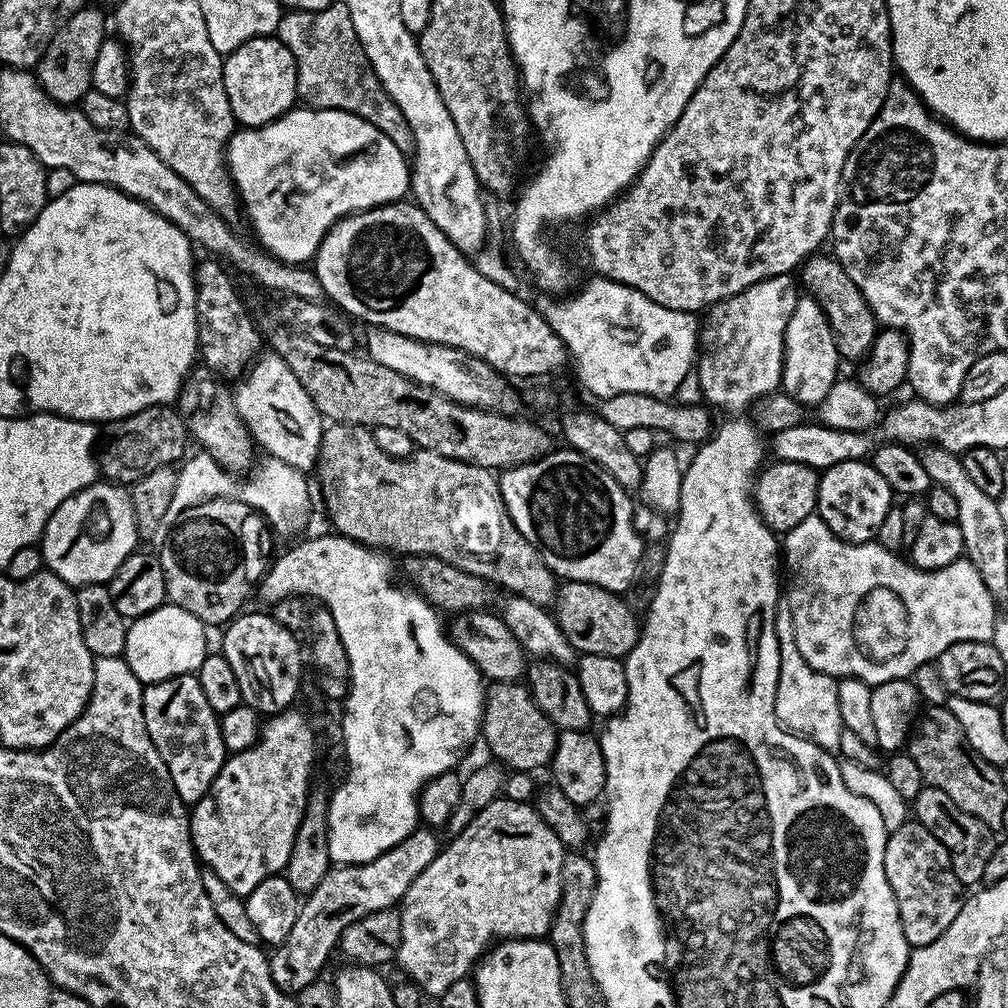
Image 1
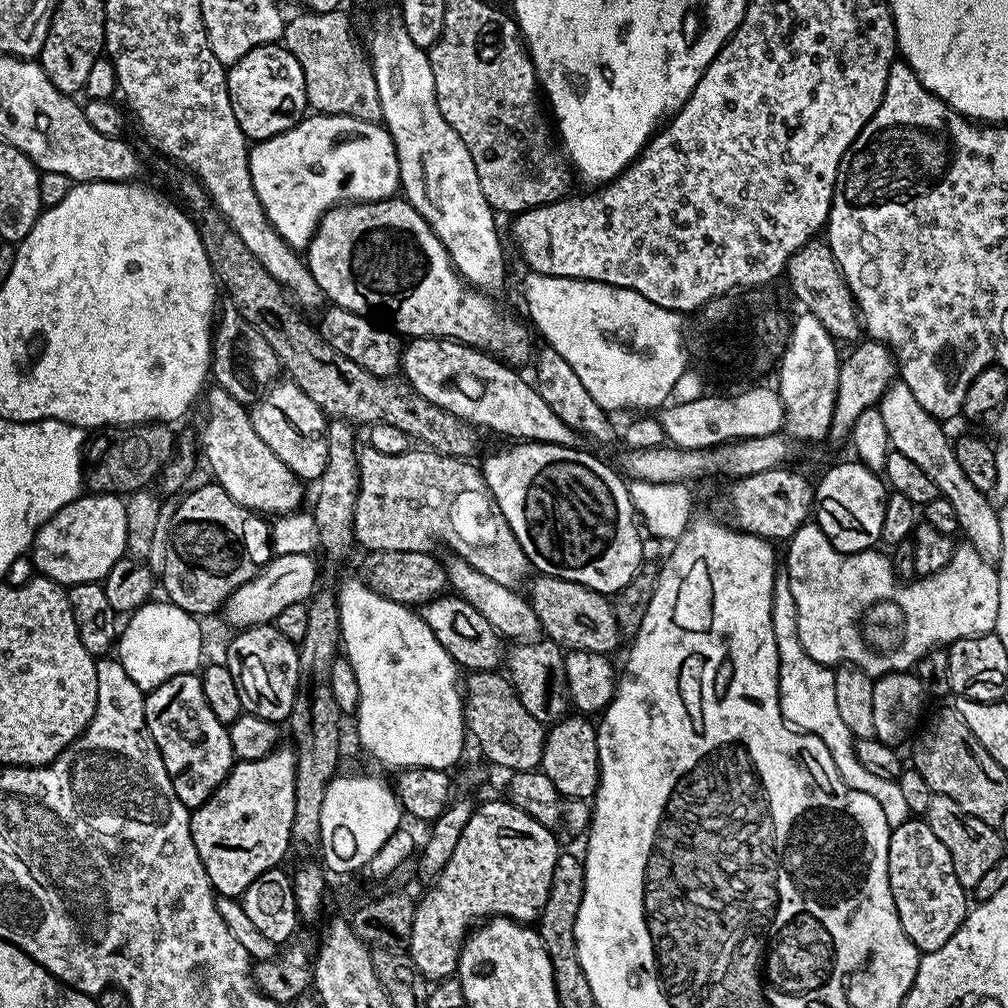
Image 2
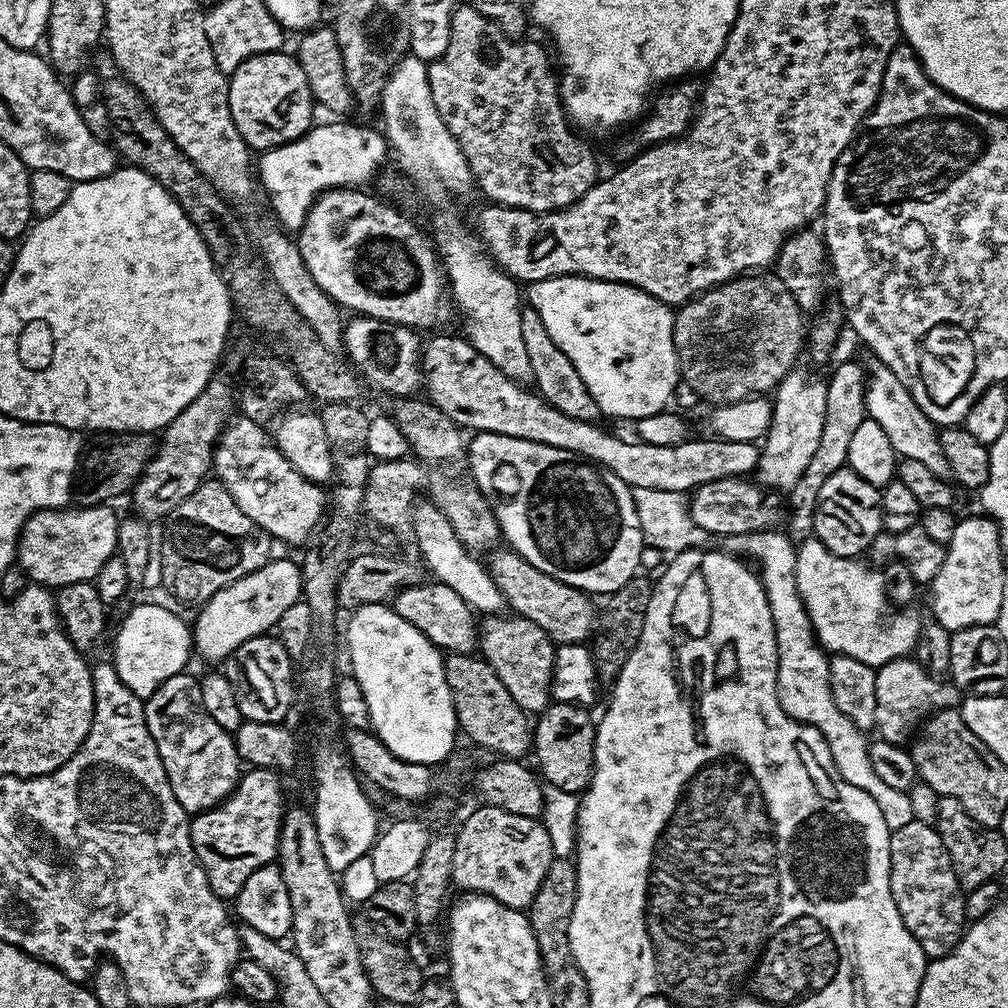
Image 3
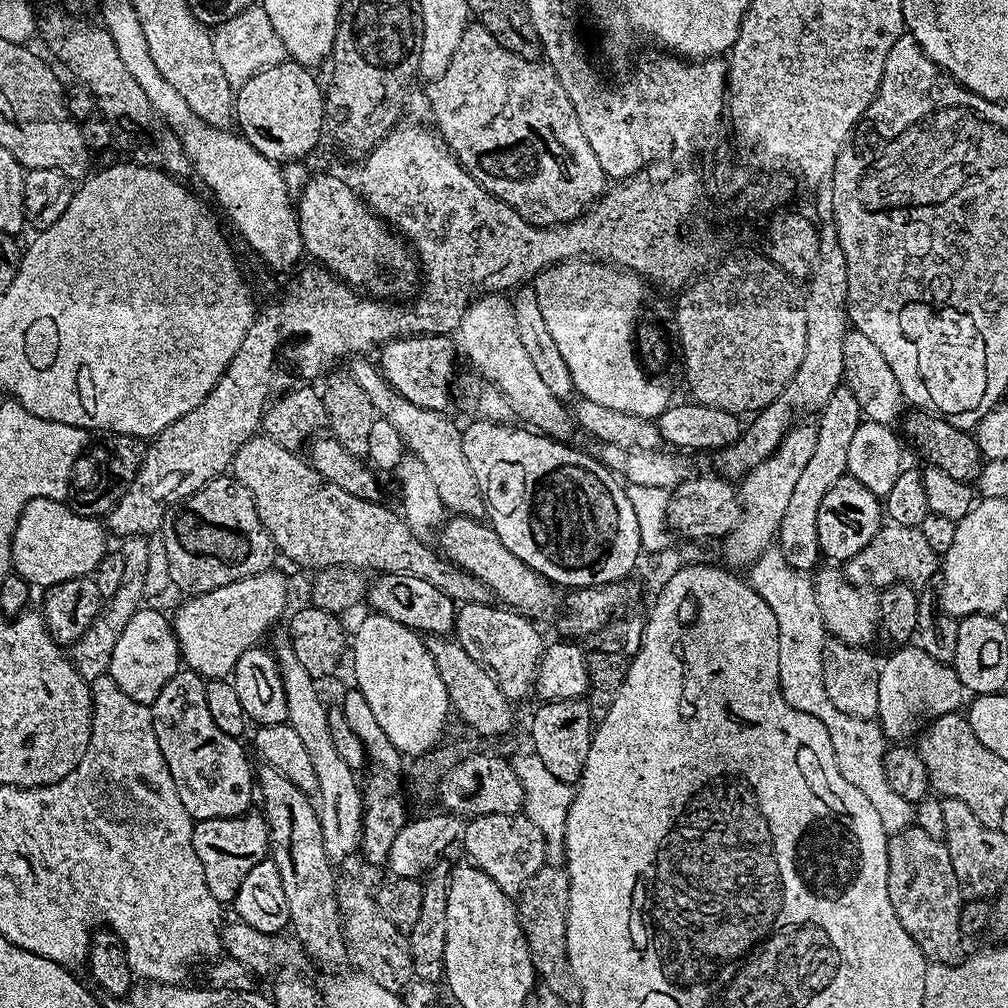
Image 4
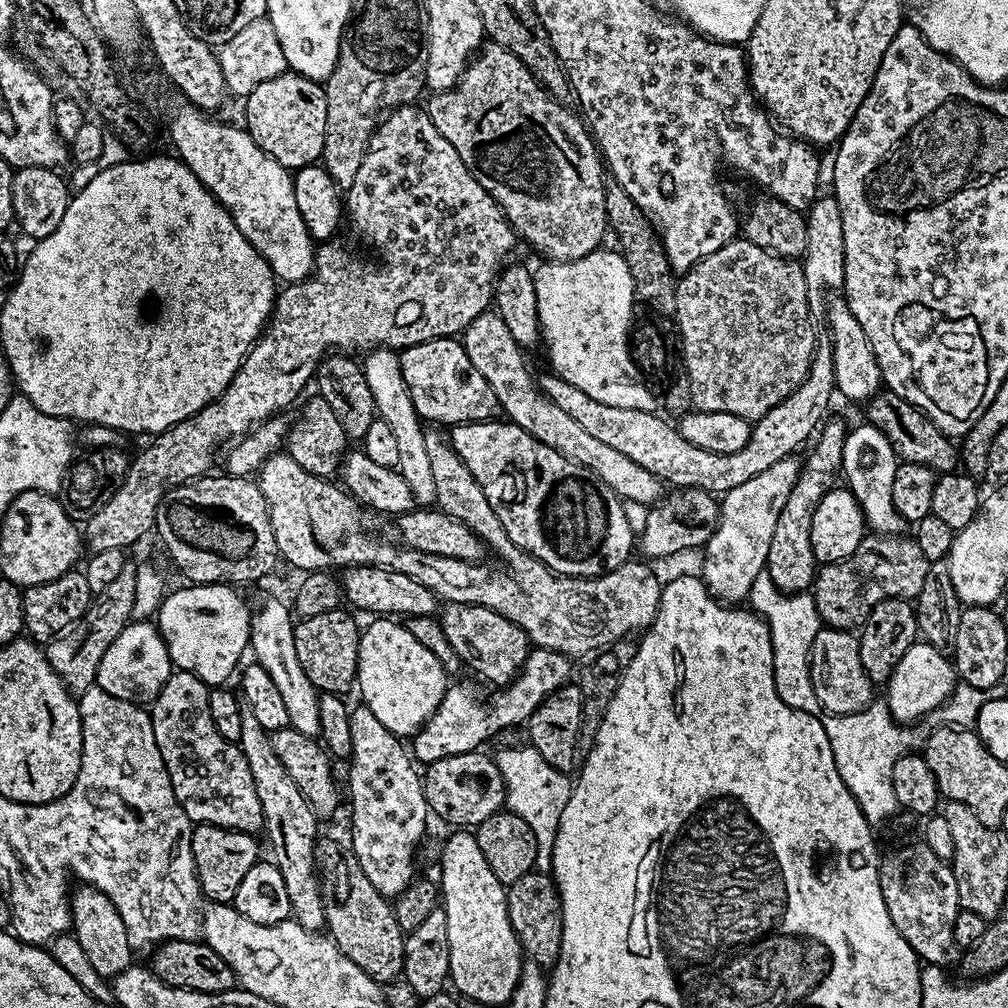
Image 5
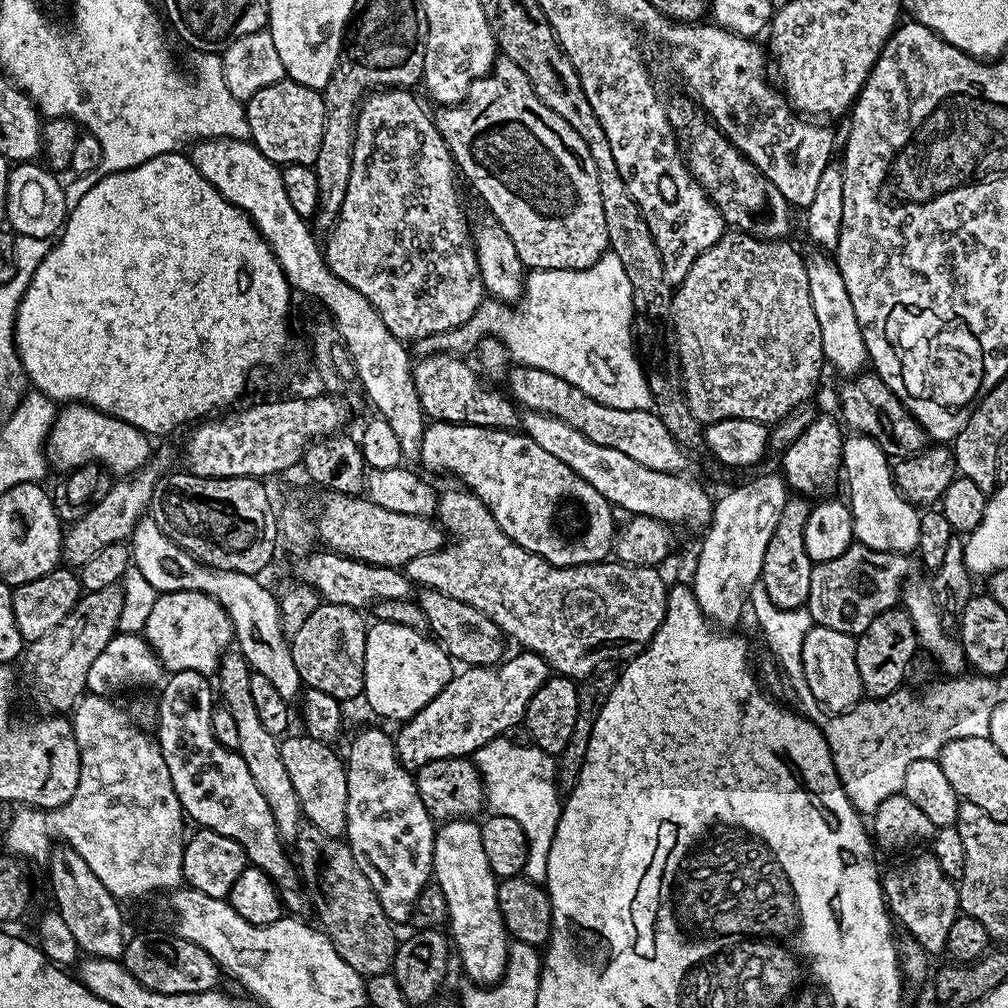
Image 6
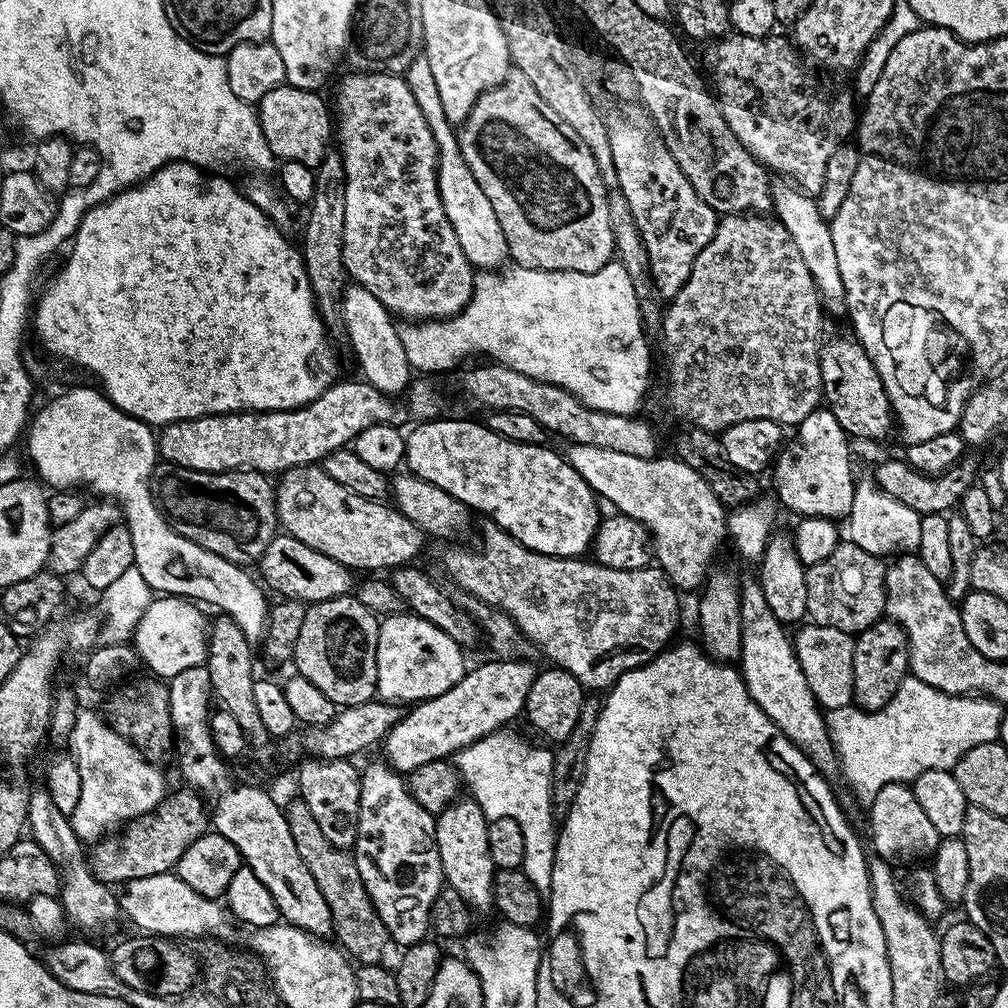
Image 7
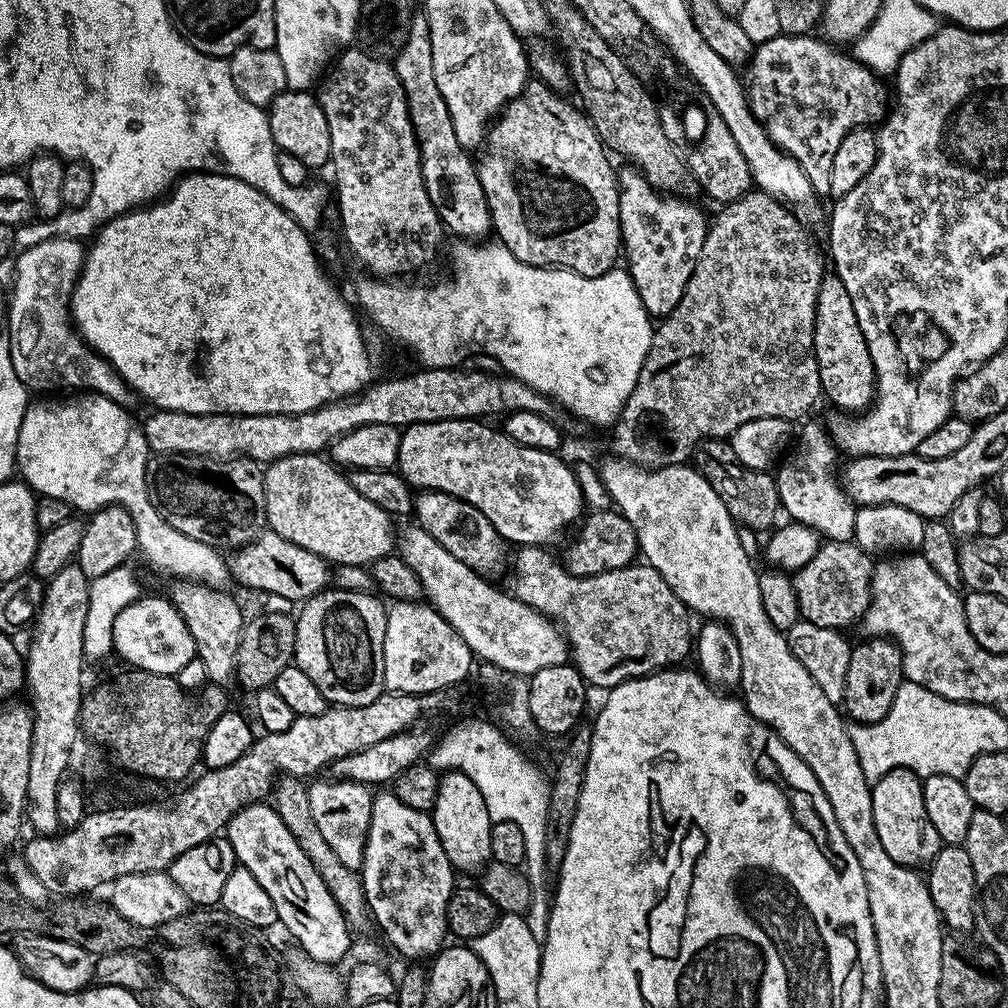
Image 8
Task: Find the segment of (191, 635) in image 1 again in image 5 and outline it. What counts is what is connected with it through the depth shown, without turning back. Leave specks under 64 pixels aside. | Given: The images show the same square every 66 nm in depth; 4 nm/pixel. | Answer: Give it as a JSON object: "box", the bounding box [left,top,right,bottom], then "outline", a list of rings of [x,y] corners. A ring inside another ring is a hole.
{"box":[95,622,174,702],"outline":[[[129,622],[122,634],[114,638],[110,650],[106,650],[102,666],[98,666],[95,687],[106,690],[106,694],[114,694],[114,698],[151,702],[164,688],[173,671],[174,665],[166,650],[166,642],[160,637],[159,627],[152,622]]]}

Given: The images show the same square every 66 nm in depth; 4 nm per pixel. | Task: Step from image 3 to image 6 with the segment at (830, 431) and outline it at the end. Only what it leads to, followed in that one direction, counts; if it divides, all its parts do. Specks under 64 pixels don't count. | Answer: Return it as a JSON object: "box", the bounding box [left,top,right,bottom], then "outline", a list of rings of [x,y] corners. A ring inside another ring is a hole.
{"box":[759,498,814,610],"outline":[[[790,498],[786,502],[782,518],[778,518],[778,526],[774,526],[774,534],[770,537],[770,544],[766,546],[766,556],[762,558],[759,587],[764,588],[766,594],[770,594],[770,602],[774,602],[774,606],[782,610],[803,608],[808,602],[810,574],[814,565],[806,554],[804,531],[813,505],[804,500],[807,499]]]}

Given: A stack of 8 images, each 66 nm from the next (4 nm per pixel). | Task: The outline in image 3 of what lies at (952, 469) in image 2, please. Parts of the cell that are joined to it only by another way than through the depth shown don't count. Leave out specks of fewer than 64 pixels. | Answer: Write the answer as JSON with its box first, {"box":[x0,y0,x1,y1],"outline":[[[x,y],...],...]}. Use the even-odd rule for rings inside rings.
{"box":[864,360,950,480],"outline":[[[877,360],[871,363],[866,372],[867,380],[864,386],[864,410],[867,419],[882,426],[886,438],[890,438],[890,446],[894,446],[897,457],[922,462],[922,466],[926,466],[930,474],[938,474],[938,478],[948,480],[950,473],[946,454],[942,454],[937,425],[916,405],[910,390],[902,386],[902,382],[889,367]]]}

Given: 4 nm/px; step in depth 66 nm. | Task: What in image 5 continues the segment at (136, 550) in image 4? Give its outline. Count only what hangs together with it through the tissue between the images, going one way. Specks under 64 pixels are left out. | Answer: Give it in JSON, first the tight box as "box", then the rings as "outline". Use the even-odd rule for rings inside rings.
{"box":[46,563,136,694],"outline":[[[125,563],[123,570],[93,599],[91,606],[79,622],[72,625],[62,636],[47,641],[46,655],[50,666],[64,679],[64,685],[69,692],[79,694],[93,687],[98,674],[98,666],[102,666],[102,658],[106,650],[122,634],[122,630],[133,619],[134,610],[134,584],[136,582],[136,564]]]}

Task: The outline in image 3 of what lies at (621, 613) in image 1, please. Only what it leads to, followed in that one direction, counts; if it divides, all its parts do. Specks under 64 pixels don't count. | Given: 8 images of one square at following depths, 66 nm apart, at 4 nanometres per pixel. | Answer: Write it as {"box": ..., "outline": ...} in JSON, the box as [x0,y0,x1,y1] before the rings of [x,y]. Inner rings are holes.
{"box":[486,546,598,646],"outline":[[[507,546],[502,550],[493,551],[487,557],[489,560],[486,560],[486,567],[498,590],[502,590],[505,605],[515,615],[534,622],[534,626],[542,626],[542,630],[546,630],[546,634],[557,646],[585,643],[597,631],[598,608],[592,605],[593,597],[589,593],[558,578],[550,578],[550,574],[542,574],[542,570],[530,566],[526,558]]]}

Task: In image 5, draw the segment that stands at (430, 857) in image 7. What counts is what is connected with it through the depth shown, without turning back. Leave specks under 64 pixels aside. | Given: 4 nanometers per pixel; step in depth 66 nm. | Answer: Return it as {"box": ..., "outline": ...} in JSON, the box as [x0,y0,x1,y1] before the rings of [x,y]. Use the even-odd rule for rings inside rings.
{"box":[348,706,430,898],"outline":[[[363,706],[353,707],[348,713],[352,754],[348,768],[348,792],[352,795],[352,844],[350,850],[358,858],[358,866],[374,882],[374,890],[389,898],[395,898],[406,890],[414,879],[412,855],[428,828],[430,813],[424,797],[424,782],[405,741],[395,736],[382,722],[378,722],[374,710]]]}

